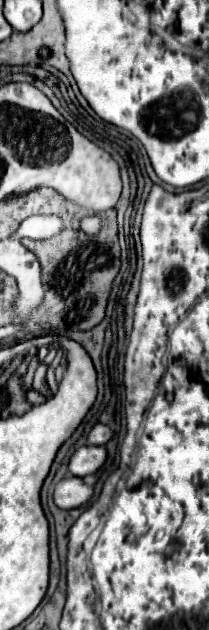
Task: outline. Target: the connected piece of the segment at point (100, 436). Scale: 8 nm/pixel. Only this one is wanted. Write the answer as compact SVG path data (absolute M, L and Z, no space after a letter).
M96 424L94 428L92 428L92 432L88 434L88 442L90 444L94 444L94 446L102 446L102 444L106 444L110 438L112 438L112 428L110 426L106 426L106 424Z

